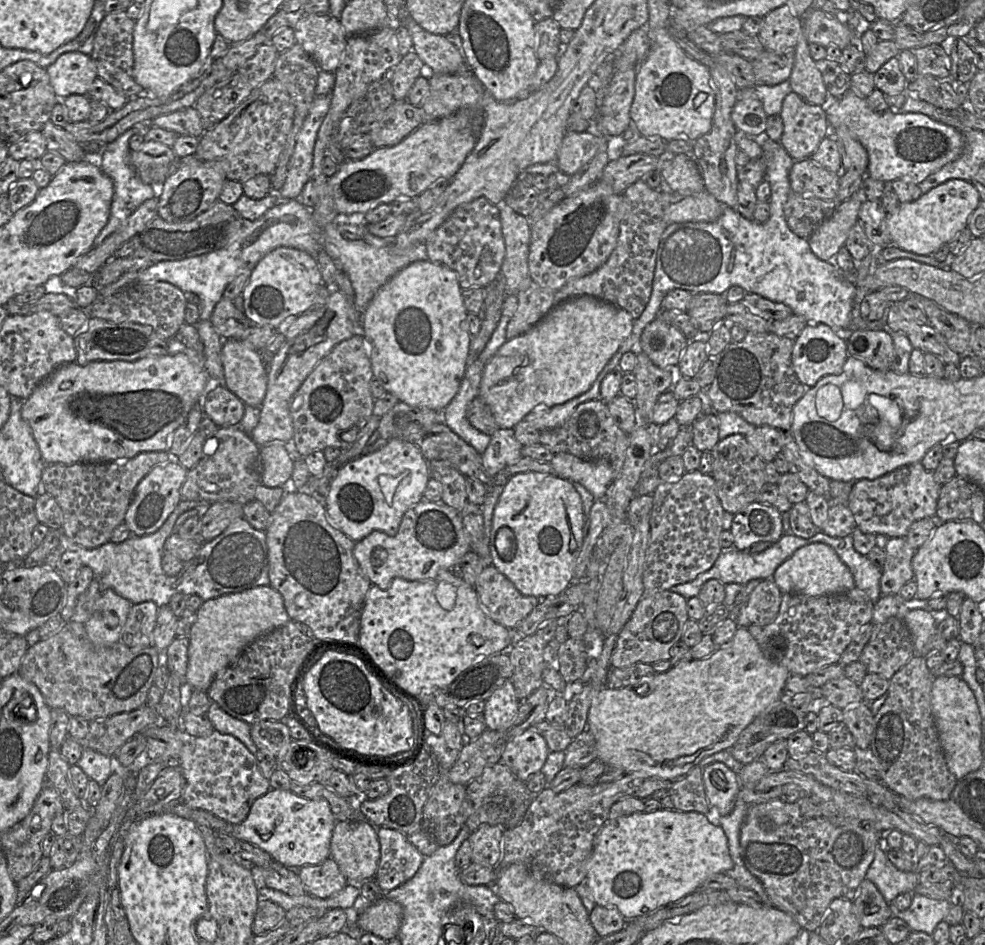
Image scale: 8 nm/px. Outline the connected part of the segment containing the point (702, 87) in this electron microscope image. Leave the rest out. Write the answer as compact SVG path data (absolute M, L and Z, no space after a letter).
M646 25L645 28L647 29L651 46L647 56L641 62L641 65L639 65L637 69L637 74L635 79L635 96L630 109L631 120L637 126L641 135L645 136L648 139L663 139L664 141L684 139L689 141L695 141L699 137L707 134L712 127L712 119L715 110L715 94L711 85L710 73L704 65L692 59L682 50L682 48L673 40L669 28L649 29L648 27L646 27Z

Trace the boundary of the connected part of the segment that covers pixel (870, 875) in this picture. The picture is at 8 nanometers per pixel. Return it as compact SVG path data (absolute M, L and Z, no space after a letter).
M883 836L880 844L875 851L875 857L866 873L866 878L870 880L881 892L887 903L892 902L899 894L913 892L918 885L918 873L912 871L902 871L895 867L886 855L887 846L883 842Z

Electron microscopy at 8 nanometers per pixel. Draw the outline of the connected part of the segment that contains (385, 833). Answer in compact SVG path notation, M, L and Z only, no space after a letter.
M379 827L377 836L380 843L380 860L375 874L375 881L383 892L394 889L414 876L421 866L424 856L411 844L407 836L397 830Z

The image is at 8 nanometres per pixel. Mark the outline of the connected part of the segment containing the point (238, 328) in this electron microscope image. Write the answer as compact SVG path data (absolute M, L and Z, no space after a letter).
M224 297L216 304L209 320L223 339L239 338L253 325L244 312L235 307L233 300Z

